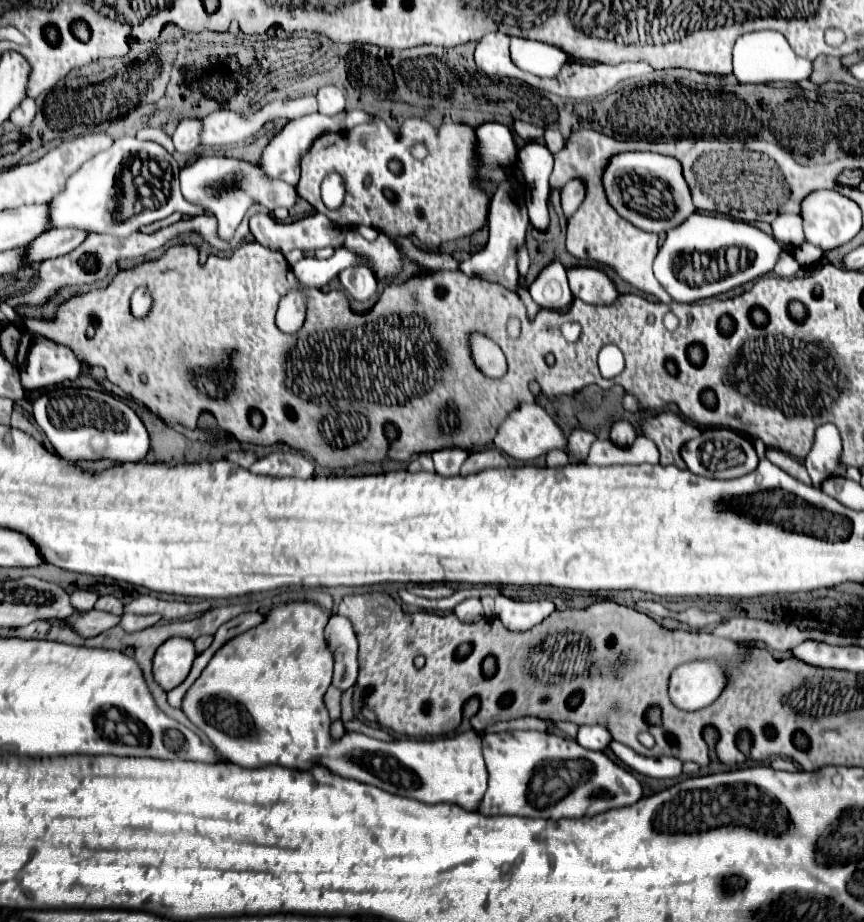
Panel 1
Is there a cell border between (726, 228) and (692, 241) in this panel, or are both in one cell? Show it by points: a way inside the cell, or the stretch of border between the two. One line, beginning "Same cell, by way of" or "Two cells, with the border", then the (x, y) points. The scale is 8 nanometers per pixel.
Same cell, by way of (708, 228)

